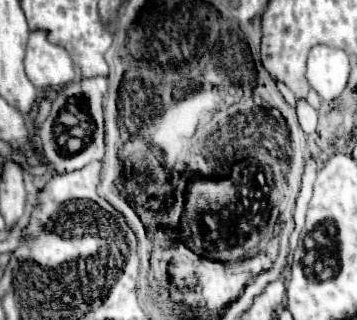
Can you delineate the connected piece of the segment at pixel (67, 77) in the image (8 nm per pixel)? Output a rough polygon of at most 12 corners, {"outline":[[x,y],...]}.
{"outline":[[32,31],[24,67],[34,87],[74,81],[68,51]]}

